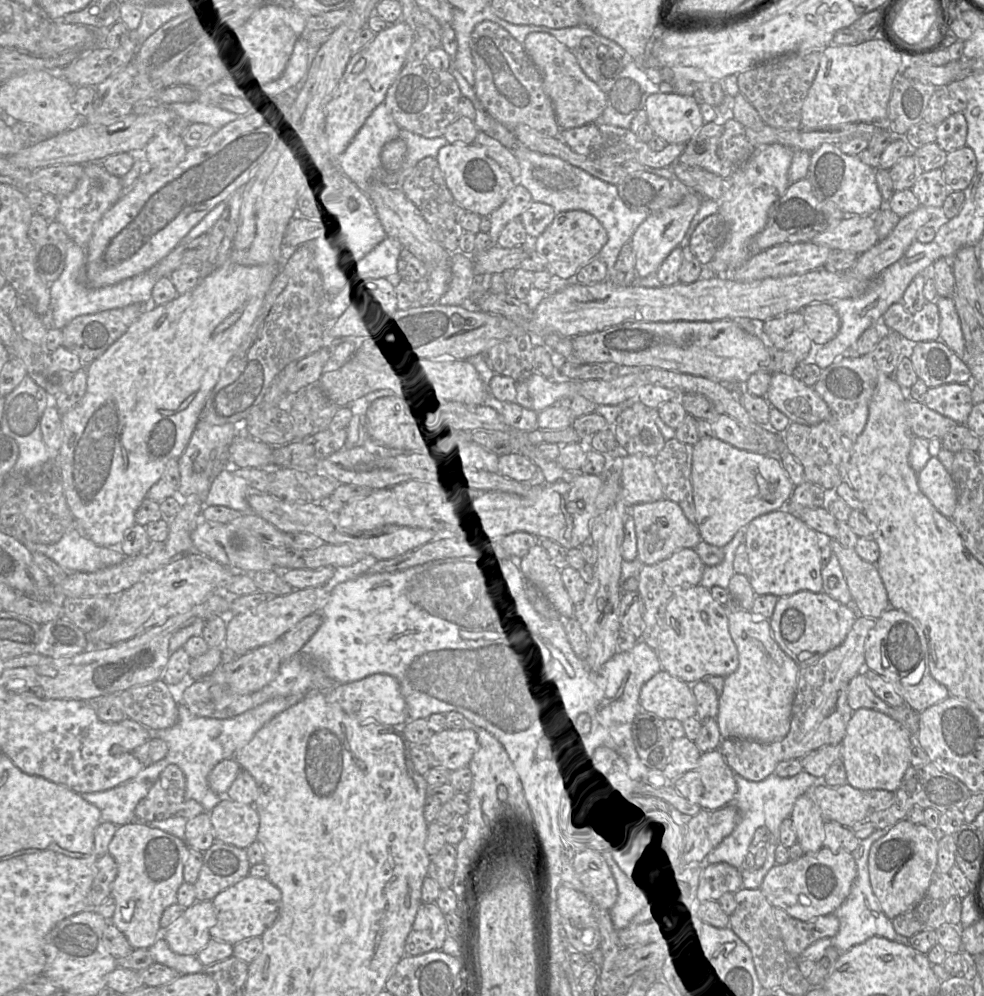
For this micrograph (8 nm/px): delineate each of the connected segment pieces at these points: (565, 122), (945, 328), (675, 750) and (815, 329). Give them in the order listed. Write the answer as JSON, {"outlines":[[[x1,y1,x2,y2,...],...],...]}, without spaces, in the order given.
{"outlines":[[[545,32,528,34,523,47,541,74,544,90,553,103,560,130,594,123,600,117,606,106,606,94,586,76,569,48]],[[938,297,935,302,940,315,939,339,962,361,965,341,952,297]],[[687,737,672,739,668,764,663,770,665,785,673,786,673,781,694,769,701,754,696,744]],[[827,302,813,303,801,310,806,329,815,348,831,341,839,332,841,321]]]}

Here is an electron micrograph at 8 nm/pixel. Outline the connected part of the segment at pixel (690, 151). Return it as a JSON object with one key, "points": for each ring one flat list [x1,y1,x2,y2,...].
{"points":[[720,119,720,123,714,121,704,123,685,144,677,162,687,166,698,166,723,179,728,179,734,170,724,168,722,161,717,156,717,147,723,134,723,127,724,119]]}

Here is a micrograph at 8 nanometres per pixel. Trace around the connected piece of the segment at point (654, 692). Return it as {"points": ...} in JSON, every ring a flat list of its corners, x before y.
{"points":[[660,670,641,688,640,709,662,720,696,717,692,685]]}

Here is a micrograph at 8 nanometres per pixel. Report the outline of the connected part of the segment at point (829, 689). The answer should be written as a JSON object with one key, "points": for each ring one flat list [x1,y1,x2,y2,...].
{"points":[[858,616,842,644,825,653,815,664,799,670,790,730,784,739,770,744,743,739,721,740,718,750,736,775,752,782,762,781,774,774,782,761,799,760,826,745,841,745,853,713,848,704,848,686,852,678,866,668,865,642,876,620]]}

